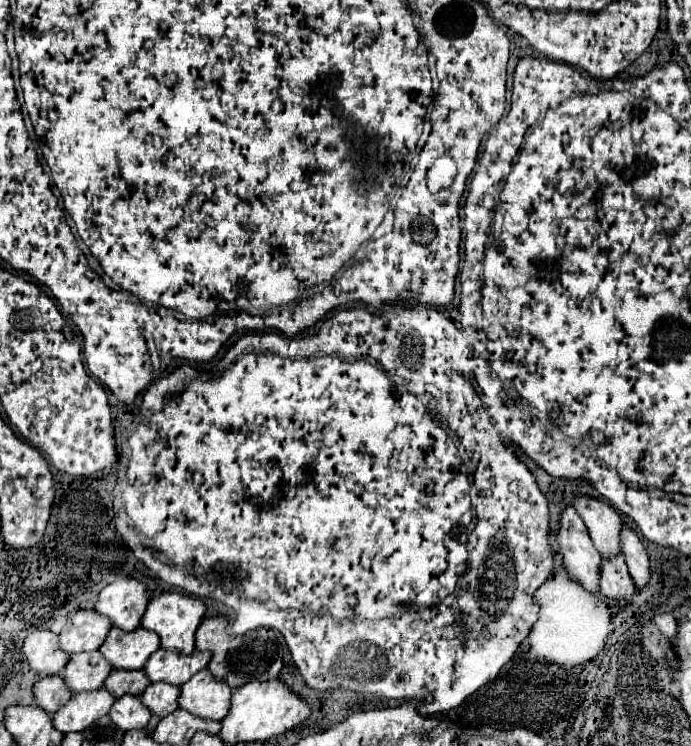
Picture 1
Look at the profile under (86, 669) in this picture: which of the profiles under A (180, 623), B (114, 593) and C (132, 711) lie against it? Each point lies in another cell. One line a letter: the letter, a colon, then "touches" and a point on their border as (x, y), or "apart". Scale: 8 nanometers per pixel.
A: apart
B: apart
C: apart

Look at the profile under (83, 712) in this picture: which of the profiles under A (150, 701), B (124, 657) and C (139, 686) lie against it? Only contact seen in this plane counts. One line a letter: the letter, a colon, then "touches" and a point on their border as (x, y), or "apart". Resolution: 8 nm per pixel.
A: apart
B: apart
C: touches (109, 692)

